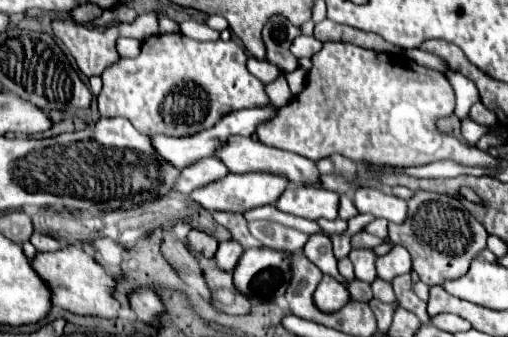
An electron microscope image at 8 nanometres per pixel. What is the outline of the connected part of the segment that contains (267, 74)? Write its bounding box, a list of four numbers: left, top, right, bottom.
[247,56,285,84]

